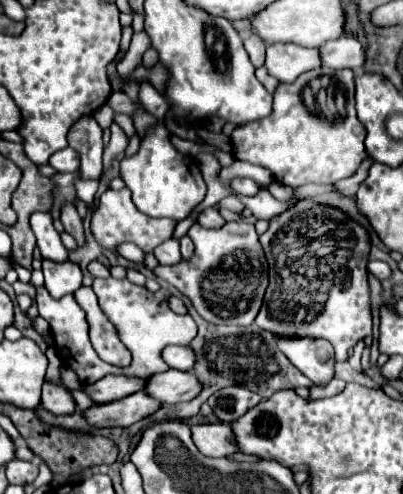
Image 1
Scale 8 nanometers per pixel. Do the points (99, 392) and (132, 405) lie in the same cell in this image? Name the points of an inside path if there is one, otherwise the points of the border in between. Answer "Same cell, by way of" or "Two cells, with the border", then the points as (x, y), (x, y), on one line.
Two cells, with the border (98, 404), (113, 403), (117, 400), (125, 399), (127, 396), (135, 394), (135, 392), (140, 392), (141, 390), (145, 389)

